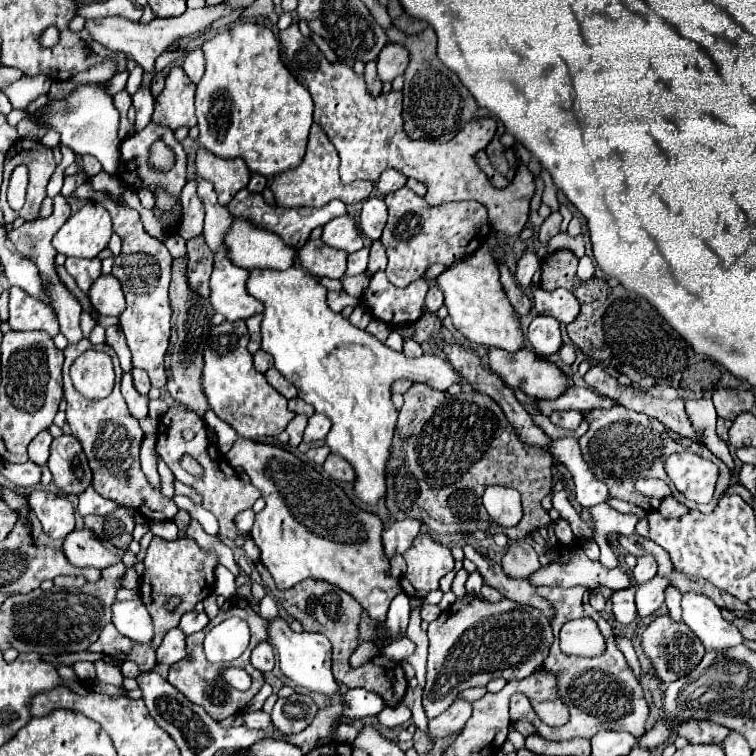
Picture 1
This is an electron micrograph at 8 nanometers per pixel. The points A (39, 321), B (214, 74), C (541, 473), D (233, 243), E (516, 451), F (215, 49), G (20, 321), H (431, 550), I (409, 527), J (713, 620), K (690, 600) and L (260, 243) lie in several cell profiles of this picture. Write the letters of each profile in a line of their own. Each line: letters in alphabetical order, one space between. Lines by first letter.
A G
B F
C E
D L
H
I
J K

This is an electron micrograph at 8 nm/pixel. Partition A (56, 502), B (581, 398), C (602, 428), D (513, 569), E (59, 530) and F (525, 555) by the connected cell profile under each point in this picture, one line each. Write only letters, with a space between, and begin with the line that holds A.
A E
B
C
D F

